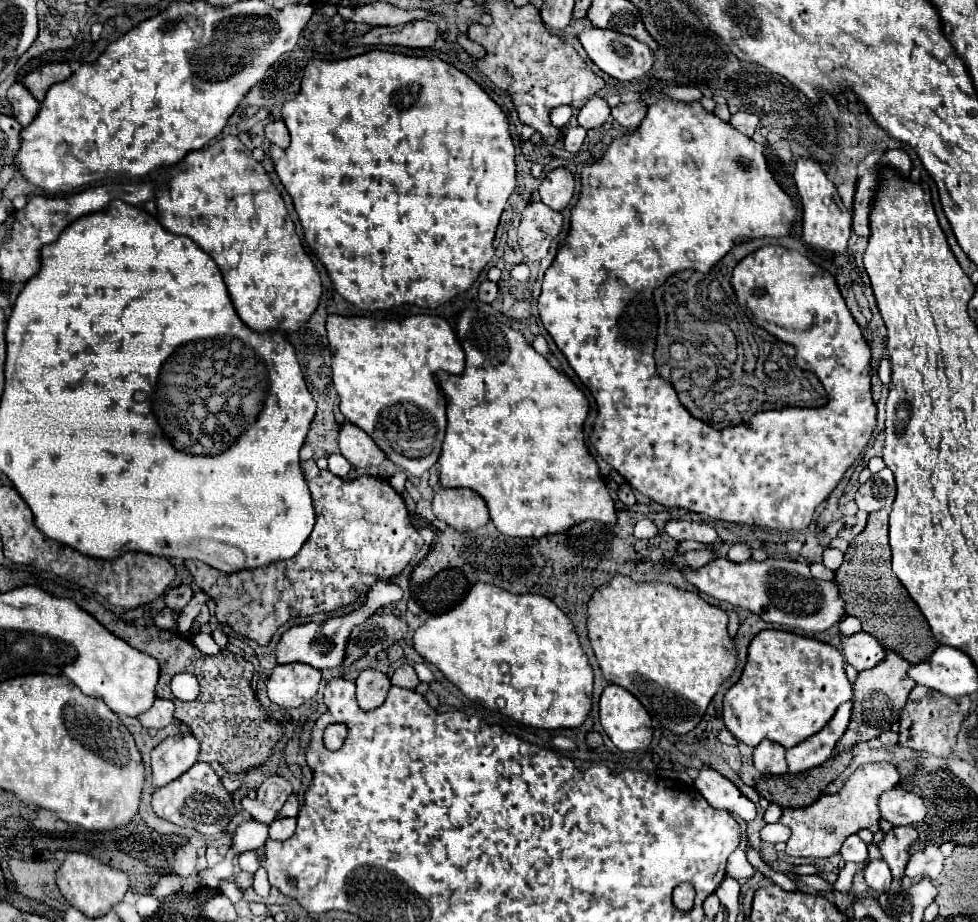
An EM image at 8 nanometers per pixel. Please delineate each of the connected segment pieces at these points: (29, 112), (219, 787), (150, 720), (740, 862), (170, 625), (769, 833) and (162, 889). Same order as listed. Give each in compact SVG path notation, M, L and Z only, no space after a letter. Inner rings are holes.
M14 83L10 89L8 89L8 101L12 105L12 111L14 111L14 119L26 127L28 123L32 123L32 119L36 117L38 109L40 109L40 103L30 95L30 91L22 85L22 83Z
M196 763L180 779L164 785L164 789L156 789L152 795L152 807L158 817L204 835L218 835L226 831L230 819L238 813L238 805L232 799L232 793L222 785L220 775L208 763Z
M156 697L152 709L148 709L146 713L142 713L142 717L138 721L146 729L162 729L162 727L170 725L172 719L174 719L174 703L170 699Z
M736 849L730 857L728 857L728 865L726 865L726 873L738 881L750 879L754 875L754 867L748 863L746 853L742 849Z
M162 609L162 611L156 615L156 627L176 631L176 617L178 617L178 613L174 613L174 611L170 611L170 609Z
M774 823L774 825L766 825L762 829L762 841L768 841L768 843L780 843L780 841L788 841L790 837L790 829L782 823Z
M170 873L161 878L158 885L153 888L151 894L159 900L163 900L169 895L182 891L184 878L176 873Z

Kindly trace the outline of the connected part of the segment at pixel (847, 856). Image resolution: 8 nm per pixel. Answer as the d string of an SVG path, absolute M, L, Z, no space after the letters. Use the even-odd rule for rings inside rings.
M850 835L846 837L842 849L840 849L840 855L844 861L854 861L854 863L860 863L868 857L868 851L866 851L866 843L858 837L858 835Z

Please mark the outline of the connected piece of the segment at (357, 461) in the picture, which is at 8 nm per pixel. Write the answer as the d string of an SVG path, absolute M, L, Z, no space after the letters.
M344 423L340 437L338 437L338 445L342 455L354 465L354 467L378 467L386 457L384 451L378 449L378 445L356 425L352 423Z

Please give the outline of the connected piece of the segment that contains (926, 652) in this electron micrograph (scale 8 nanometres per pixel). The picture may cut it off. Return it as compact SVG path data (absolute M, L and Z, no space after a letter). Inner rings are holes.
M884 507L868 515L868 523L862 533L858 533L846 553L844 563L836 571L836 585L846 603L846 613L860 619L862 629L876 637L880 645L902 655L910 663L922 663L932 655L932 649L938 649L930 625L926 623L922 611L912 601L904 585L898 581L890 567L890 545L888 539L888 521L890 507Z

